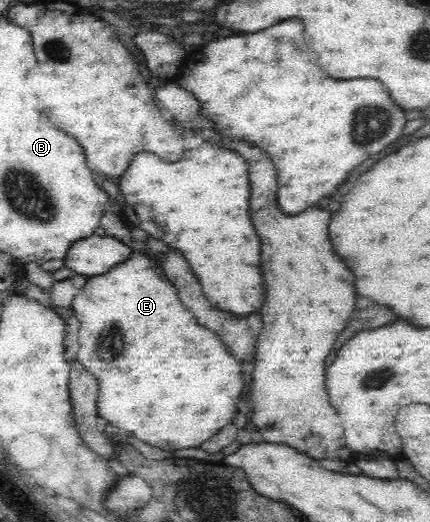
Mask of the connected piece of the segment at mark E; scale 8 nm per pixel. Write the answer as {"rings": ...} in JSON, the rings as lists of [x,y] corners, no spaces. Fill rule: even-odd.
{"rings":[[[131,250],[129,258],[124,262],[117,263],[112,269],[108,270],[102,275],[87,276],[84,287],[80,293],[74,297],[71,308],[73,313],[79,319],[79,335],[78,344],[80,345],[79,355],[77,361],[88,371],[96,377],[98,385],[100,385],[100,397],[98,397],[97,407],[99,417],[110,421],[110,425],[118,425],[130,433],[134,433],[134,437],[142,439],[150,445],[156,445],[160,449],[172,451],[172,449],[182,449],[182,447],[192,447],[192,445],[200,445],[204,443],[212,435],[218,433],[224,425],[228,425],[228,421],[234,419],[234,415],[238,413],[238,399],[242,393],[242,386],[244,385],[242,364],[240,359],[233,357],[230,351],[225,347],[224,343],[218,339],[218,335],[214,335],[212,331],[208,331],[206,327],[202,327],[198,323],[198,319],[182,305],[176,287],[166,281],[160,265],[156,261],[152,261],[152,257],[148,257],[148,252],[142,250]],[[106,337],[112,337],[114,341],[122,343],[102,343]]]}

